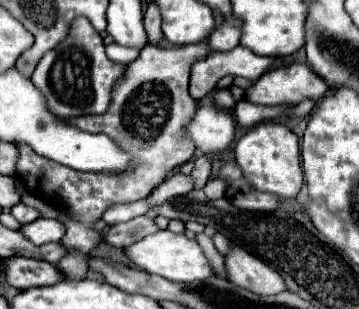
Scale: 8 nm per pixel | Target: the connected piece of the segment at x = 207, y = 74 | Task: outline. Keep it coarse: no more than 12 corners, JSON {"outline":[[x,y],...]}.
{"outline":[[244,46],[196,62],[190,96],[204,98],[224,76],[258,80],[276,68],[272,56]]}

